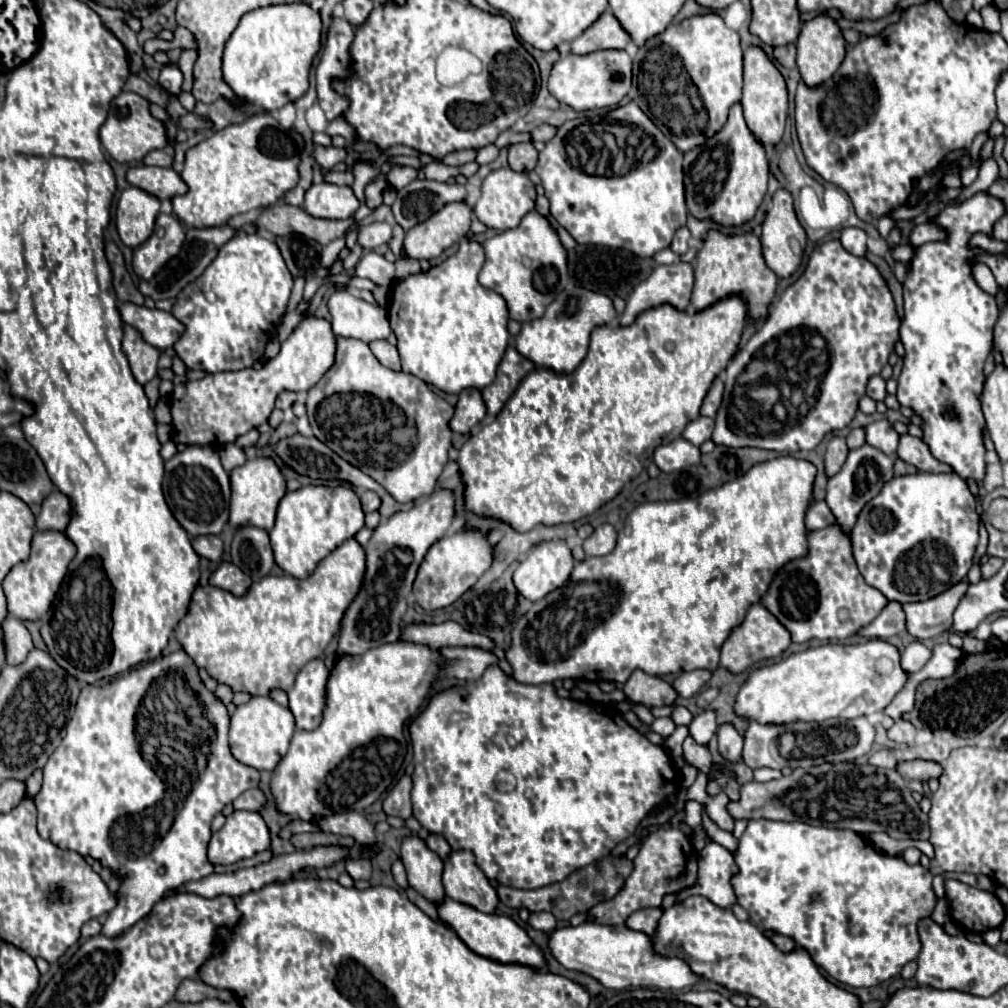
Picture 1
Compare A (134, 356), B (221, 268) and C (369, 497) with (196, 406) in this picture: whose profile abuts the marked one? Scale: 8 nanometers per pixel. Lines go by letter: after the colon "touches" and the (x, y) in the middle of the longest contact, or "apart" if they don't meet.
A: apart
B: touches (229, 370)
C: apart

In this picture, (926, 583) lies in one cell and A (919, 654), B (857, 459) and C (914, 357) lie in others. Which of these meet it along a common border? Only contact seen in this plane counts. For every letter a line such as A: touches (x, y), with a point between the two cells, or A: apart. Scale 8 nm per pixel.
A: apart
B: touches (867, 502)
C: touches (959, 475)

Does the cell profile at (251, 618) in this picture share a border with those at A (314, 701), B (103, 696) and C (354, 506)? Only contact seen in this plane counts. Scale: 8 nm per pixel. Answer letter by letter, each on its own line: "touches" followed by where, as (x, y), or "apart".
A: touches (300, 669)
B: touches (189, 657)
C: touches (318, 563)

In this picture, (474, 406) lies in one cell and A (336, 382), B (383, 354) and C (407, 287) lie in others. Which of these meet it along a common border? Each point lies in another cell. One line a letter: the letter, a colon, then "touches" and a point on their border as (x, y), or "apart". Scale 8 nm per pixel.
A: touches (450, 421)
B: apart
C: touches (469, 387)

